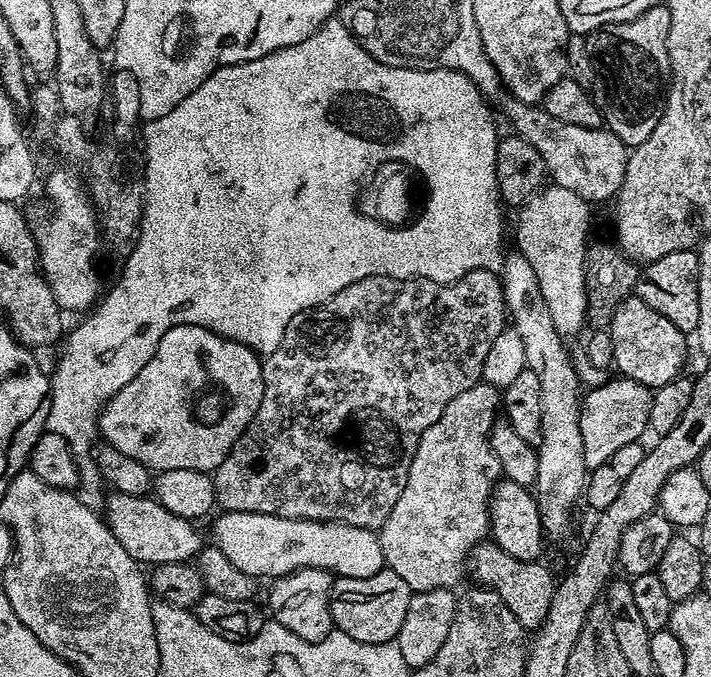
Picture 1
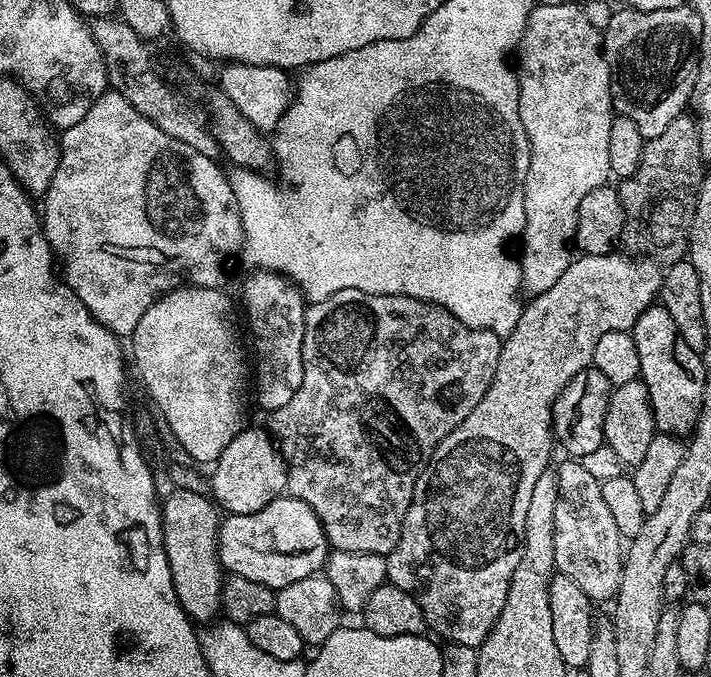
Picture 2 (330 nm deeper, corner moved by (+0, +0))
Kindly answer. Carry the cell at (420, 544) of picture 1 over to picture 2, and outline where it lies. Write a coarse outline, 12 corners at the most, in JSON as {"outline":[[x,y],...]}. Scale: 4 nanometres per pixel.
{"outline":[[572,258],[414,486],[387,583],[479,649],[554,449],[552,404],[661,265]]}

